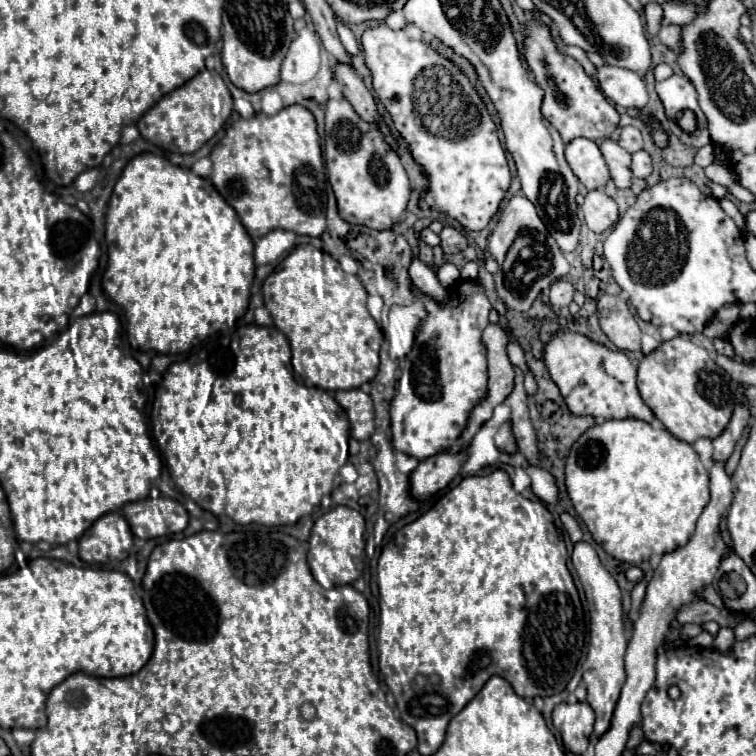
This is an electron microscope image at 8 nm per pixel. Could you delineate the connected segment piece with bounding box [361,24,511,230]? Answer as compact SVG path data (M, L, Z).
M385 24L365 30L361 38L361 50L371 70L373 90L377 98L389 110L395 128L409 142L413 158L429 174L433 204L441 212L459 220L465 228L483 230L497 214L499 202L503 200L509 188L511 174L505 160L505 152L497 138L497 126L467 76L461 74L455 64L441 58L429 44L425 44L423 32L413 24L409 24L405 30L391 30Z

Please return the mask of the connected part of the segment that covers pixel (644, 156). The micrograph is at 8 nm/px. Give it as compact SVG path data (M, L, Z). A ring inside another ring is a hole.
M639 150L633 154L633 162L631 162L631 172L635 178L641 178L641 180L647 180L653 172L653 164L651 164L651 158L645 150Z

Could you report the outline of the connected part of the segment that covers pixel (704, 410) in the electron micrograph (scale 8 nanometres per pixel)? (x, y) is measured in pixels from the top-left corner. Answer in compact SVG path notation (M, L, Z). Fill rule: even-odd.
M687 336L661 342L659 348L643 356L637 368L637 388L663 426L689 444L699 438L719 436L729 424L737 400L737 382L709 358L705 348L693 344Z

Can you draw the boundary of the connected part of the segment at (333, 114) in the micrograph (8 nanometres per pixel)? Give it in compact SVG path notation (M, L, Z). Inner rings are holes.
M329 100L325 112L325 164L337 198L339 216L349 224L391 230L409 202L409 178L399 156L385 148L373 124L363 122L347 100Z

